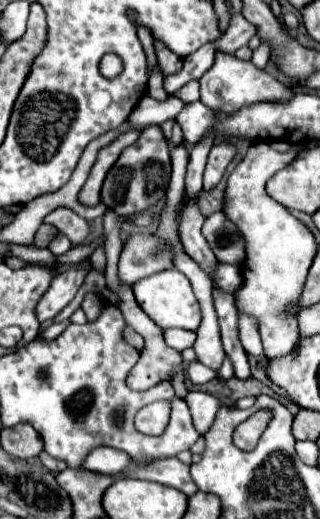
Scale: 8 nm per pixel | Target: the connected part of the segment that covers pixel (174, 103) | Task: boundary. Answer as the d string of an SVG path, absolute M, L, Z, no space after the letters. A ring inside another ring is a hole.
M145 94L131 112L129 120L133 122L133 126L151 126L151 124L161 126L167 120L175 120L183 106L185 104L177 96L167 96L167 100L159 102Z

